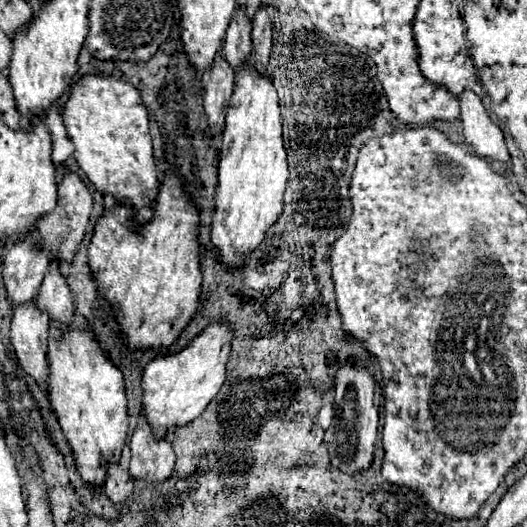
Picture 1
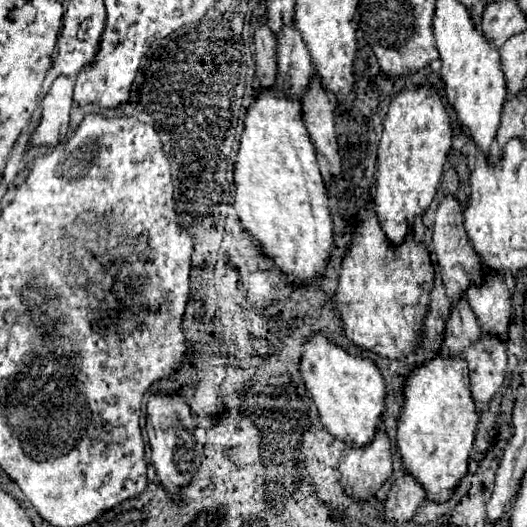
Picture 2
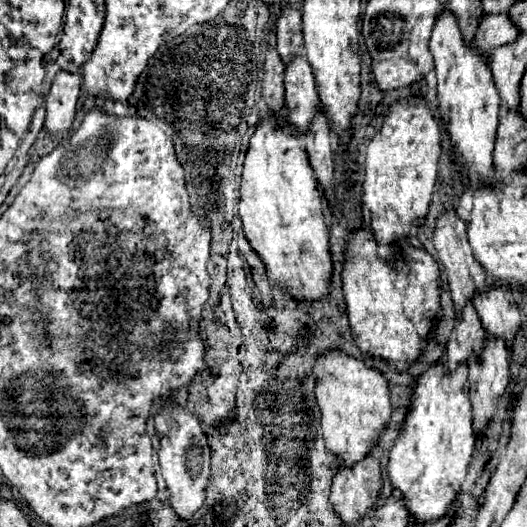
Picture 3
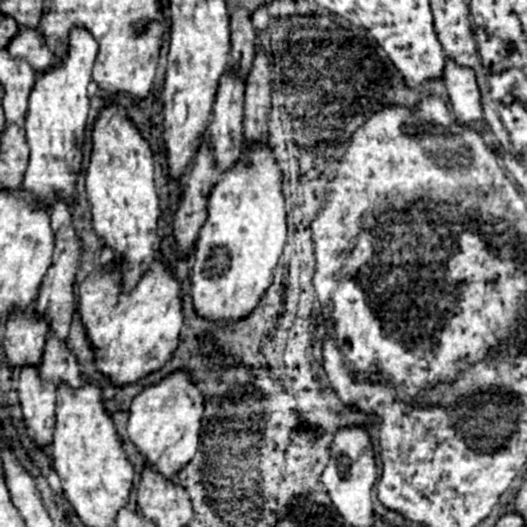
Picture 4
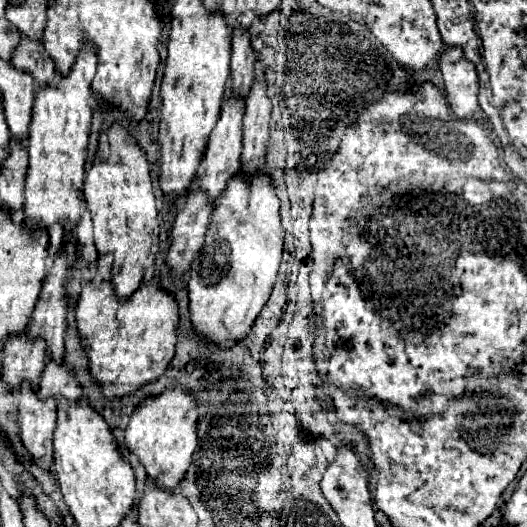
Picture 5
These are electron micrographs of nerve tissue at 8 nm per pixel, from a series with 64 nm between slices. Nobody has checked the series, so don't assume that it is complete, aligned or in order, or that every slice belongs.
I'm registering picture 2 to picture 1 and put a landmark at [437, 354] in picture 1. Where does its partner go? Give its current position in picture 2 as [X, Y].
[82, 361]

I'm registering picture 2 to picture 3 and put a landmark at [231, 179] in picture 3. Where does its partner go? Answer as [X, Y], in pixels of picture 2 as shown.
[223, 174]

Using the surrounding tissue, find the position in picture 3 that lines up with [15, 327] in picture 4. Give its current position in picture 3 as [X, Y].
[510, 320]

